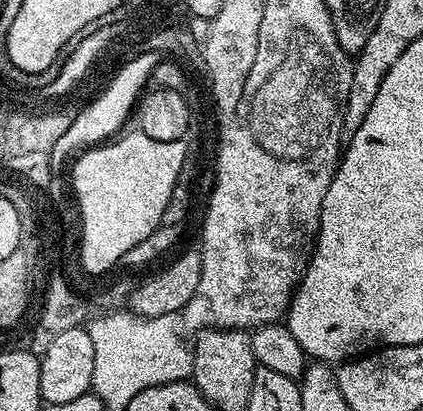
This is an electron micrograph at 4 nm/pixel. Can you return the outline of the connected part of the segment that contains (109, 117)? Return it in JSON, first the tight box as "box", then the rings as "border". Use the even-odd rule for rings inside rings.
{"box":[52,55,159,169],"border":[[[151,55],[139,59],[138,62],[131,63],[129,67],[123,70],[119,78],[115,79],[114,86],[111,86],[111,90],[107,91],[106,95],[103,95],[103,98],[99,99],[99,102],[88,108],[83,107],[82,110],[80,110],[80,115],[77,117],[75,115],[74,118],[70,120],[71,123],[68,131],[57,141],[52,151],[52,168],[59,169],[59,167],[66,165],[67,158],[69,158],[69,163],[72,157],[78,156],[84,149],[90,149],[102,144],[104,141],[110,140],[112,136],[120,130],[118,127],[126,121],[127,114],[129,114],[130,111],[132,114],[137,100],[144,94],[151,75],[155,71],[155,67],[159,64],[156,58]]]}

